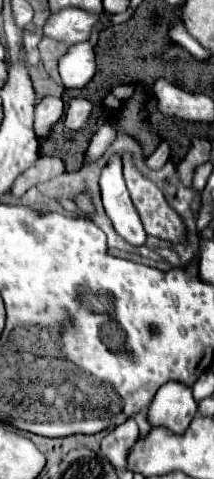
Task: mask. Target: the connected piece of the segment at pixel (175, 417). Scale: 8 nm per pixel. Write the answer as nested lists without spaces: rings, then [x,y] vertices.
[[[168,381],[158,389],[148,411],[148,421],[152,425],[164,425],[172,429],[172,433],[184,433],[196,411],[198,405],[192,397],[192,389],[184,383]]]

